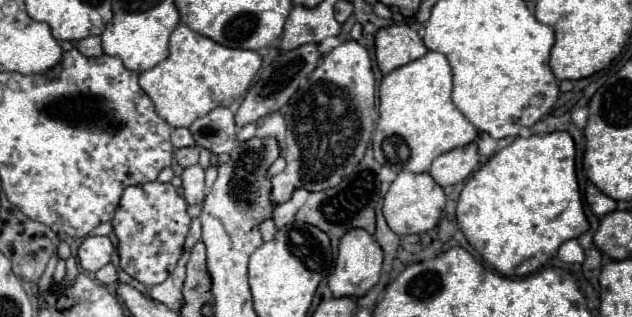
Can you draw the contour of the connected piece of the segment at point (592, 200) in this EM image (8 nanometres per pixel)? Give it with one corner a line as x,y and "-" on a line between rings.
588,185
588,189
586,189
586,203
588,203
590,211
598,217
616,209
616,201
610,199
608,195
602,195
602,191
598,191
598,187
594,187
594,185

